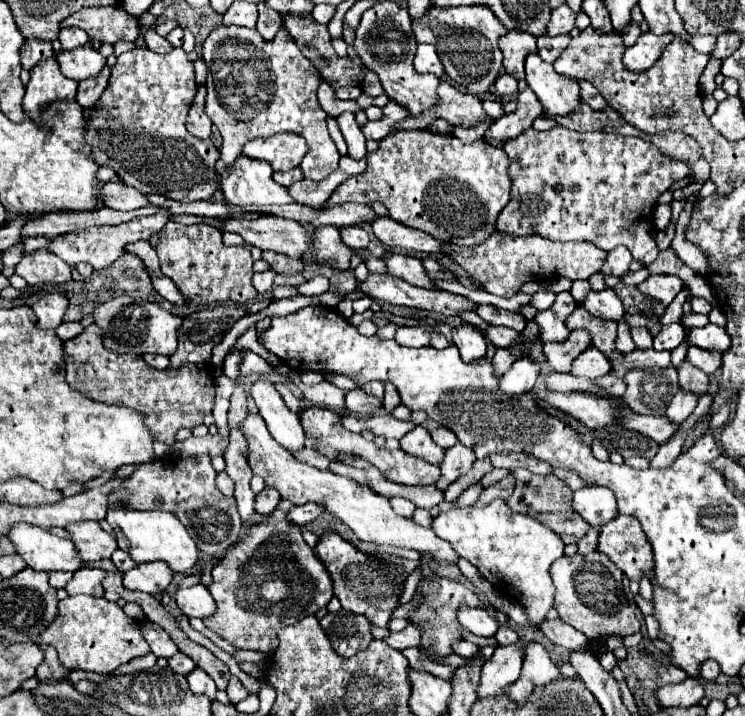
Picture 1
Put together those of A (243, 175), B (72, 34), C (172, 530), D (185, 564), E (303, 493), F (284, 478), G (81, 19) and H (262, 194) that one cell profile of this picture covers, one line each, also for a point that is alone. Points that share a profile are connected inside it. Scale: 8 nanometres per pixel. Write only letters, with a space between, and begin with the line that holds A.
A H
B
C D
E F
G

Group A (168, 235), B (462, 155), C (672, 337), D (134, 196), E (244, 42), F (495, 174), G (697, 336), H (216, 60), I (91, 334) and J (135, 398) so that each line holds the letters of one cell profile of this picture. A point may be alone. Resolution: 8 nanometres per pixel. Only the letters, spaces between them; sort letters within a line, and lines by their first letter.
A
B F
C
D
E H
G
I J

